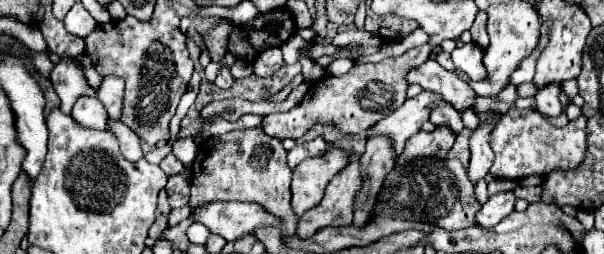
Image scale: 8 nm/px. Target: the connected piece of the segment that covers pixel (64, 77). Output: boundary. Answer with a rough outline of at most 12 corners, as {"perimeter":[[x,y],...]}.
{"perimeter":[[61,61],[51,83],[61,99],[61,111],[71,113],[81,96],[95,97],[75,63]]}

